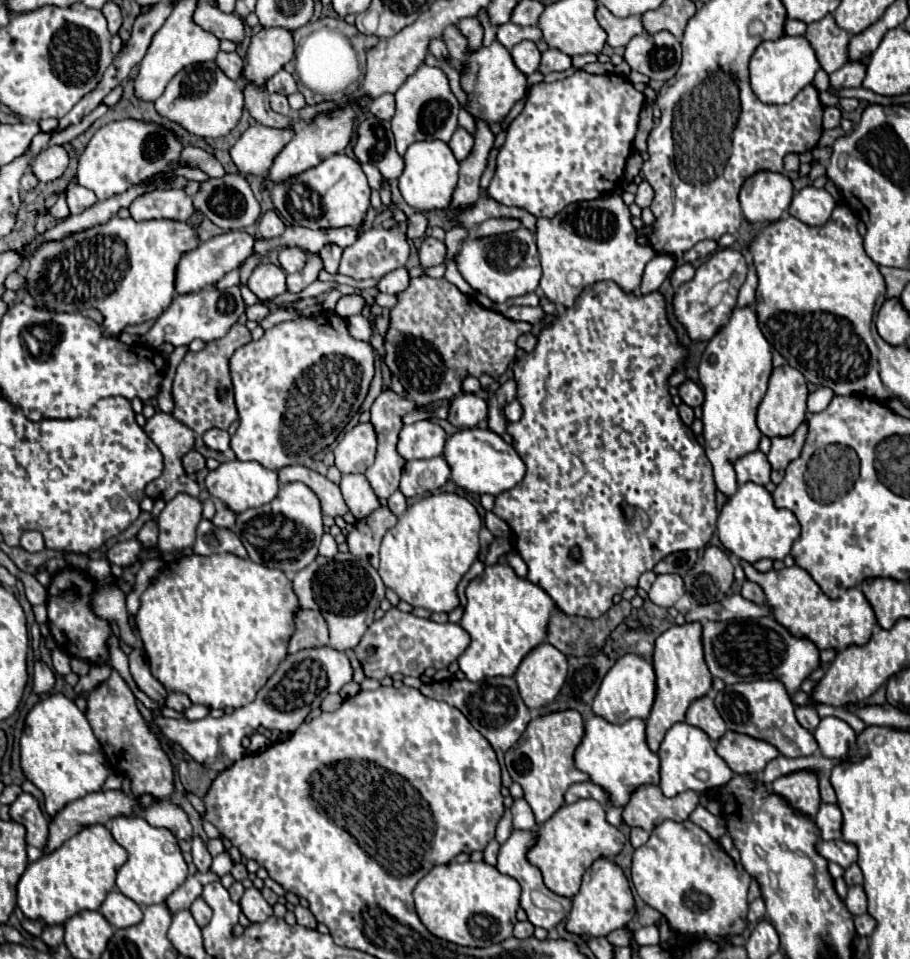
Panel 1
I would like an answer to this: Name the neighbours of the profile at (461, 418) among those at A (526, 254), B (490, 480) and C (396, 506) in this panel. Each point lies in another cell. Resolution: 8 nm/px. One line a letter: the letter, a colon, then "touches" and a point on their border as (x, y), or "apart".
A: apart
B: touches (472, 427)
C: apart

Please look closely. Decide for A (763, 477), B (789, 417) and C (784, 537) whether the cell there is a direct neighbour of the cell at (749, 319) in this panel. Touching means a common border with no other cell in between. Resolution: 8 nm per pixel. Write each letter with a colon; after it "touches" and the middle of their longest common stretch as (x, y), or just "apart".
A: touches (736, 459)
B: touches (760, 401)
C: touches (735, 491)

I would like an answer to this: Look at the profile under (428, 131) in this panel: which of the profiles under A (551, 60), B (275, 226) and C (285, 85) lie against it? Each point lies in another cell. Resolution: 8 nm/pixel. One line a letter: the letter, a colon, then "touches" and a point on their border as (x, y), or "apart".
A: apart
B: apart
C: apart

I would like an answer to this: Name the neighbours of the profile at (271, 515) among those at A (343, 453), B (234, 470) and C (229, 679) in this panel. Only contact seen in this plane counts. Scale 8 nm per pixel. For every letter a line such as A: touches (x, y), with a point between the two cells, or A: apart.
A: apart
B: touches (263, 504)
C: touches (269, 567)

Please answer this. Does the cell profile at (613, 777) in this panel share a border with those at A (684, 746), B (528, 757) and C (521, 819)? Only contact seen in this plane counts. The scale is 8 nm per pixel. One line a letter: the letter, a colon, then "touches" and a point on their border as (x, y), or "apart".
A: touches (658, 768)
B: touches (574, 753)
C: apart

